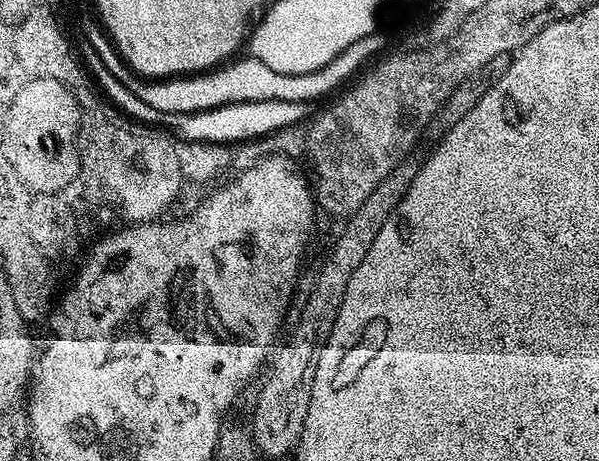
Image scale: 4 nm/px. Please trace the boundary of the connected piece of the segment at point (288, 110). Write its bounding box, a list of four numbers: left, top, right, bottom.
[117,99,312,143]

